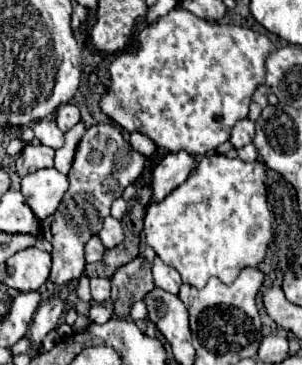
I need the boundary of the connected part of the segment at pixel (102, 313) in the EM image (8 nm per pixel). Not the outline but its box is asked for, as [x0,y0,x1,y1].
[89,303,113,323]

